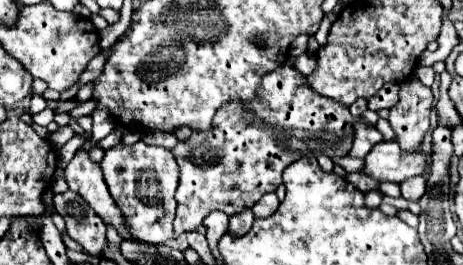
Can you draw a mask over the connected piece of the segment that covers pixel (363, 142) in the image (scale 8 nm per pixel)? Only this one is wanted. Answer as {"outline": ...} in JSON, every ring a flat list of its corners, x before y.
{"outline":[[366,111,360,117,360,123,356,123,356,139,350,149,352,157,368,155,368,151,382,141,382,133,376,129,376,121,378,121,378,113,374,111]]}

